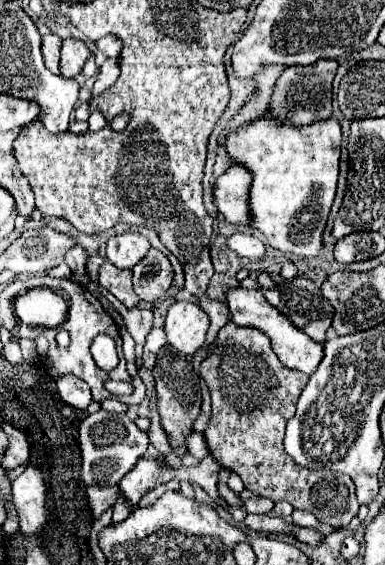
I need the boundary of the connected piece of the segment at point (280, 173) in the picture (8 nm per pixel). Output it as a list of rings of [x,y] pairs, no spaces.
[[[265,110],[261,118],[237,128],[235,132],[229,132],[225,136],[225,150],[227,150],[227,158],[233,164],[247,168],[253,174],[253,182],[249,188],[251,226],[255,230],[261,230],[261,234],[265,234],[265,238],[275,250],[291,252],[303,258],[317,256],[321,252],[321,234],[335,198],[337,176],[339,176],[341,126],[337,118],[313,122],[309,126],[291,126],[283,122],[275,124],[275,118]]]

